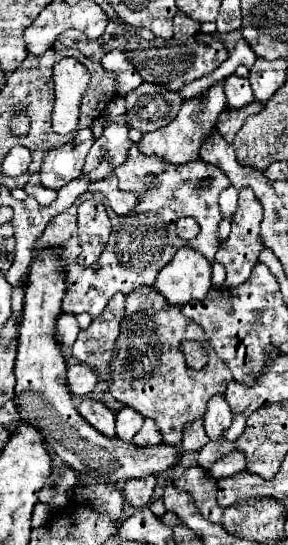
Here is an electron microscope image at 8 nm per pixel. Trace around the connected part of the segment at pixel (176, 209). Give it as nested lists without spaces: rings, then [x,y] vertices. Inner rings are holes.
[[[132,143],[130,151],[128,151],[128,159],[114,169],[118,181],[120,181],[120,191],[136,191],[138,195],[146,193],[146,183],[144,179],[148,175],[156,177],[156,187],[152,187],[150,195],[144,197],[140,201],[140,205],[128,213],[126,217],[118,217],[110,207],[108,207],[108,215],[112,219],[112,237],[102,253],[102,257],[94,263],[94,265],[80,265],[78,263],[79,256],[79,233],[77,227],[77,208],[82,201],[86,199],[98,199],[104,205],[108,205],[108,201],[104,199],[102,193],[84,193],[80,195],[74,204],[64,211],[62,215],[58,215],[56,219],[50,221],[50,225],[44,229],[42,237],[36,241],[34,245],[34,255],[40,253],[42,249],[50,247],[50,245],[60,245],[64,249],[64,255],[70,261],[68,273],[66,273],[66,281],[68,281],[68,293],[62,301],[62,307],[66,313],[78,315],[78,313],[90,313],[92,317],[98,317],[102,313],[102,309],[106,307],[106,303],[110,301],[110,297],[114,293],[130,293],[142,285],[154,285],[156,275],[160,273],[160,269],[172,261],[174,253],[188,245],[196,251],[200,251],[208,261],[214,261],[214,253],[218,251],[220,239],[218,239],[218,223],[222,221],[222,213],[220,213],[220,205],[218,205],[218,197],[220,193],[230,187],[230,179],[216,169],[214,165],[196,159],[184,165],[172,165],[162,157],[156,155],[144,155],[138,147],[138,143]],[[180,217],[194,217],[200,225],[200,233],[196,235],[196,239],[184,241],[176,235],[176,221]]]

